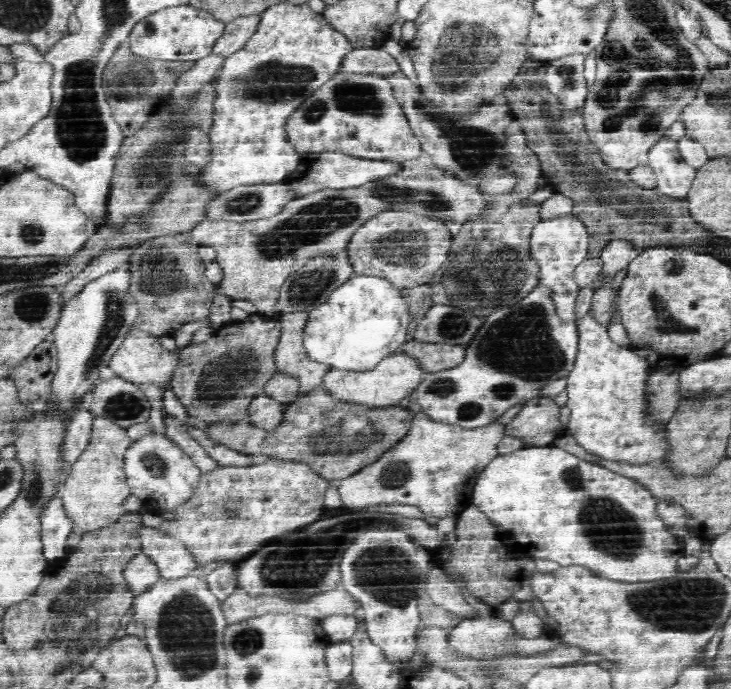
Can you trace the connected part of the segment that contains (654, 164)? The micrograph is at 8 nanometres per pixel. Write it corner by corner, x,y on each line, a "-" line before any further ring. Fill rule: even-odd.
662,138
645,157
657,179
657,190
672,198
685,198
690,193
697,169
683,163
674,140

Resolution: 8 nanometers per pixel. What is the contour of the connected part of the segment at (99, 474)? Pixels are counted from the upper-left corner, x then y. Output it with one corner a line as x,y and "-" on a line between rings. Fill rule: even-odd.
95,417
92,440
71,466
66,484
60,488
66,518
72,524
66,546
71,551
80,537
89,530
114,522
122,513
124,499
131,493
127,474
123,469
126,447
130,442
127,430
104,417

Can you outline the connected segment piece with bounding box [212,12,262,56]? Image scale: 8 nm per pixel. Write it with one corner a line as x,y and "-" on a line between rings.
252,13
248,16
237,16
227,24
223,36
212,48
216,54
230,56
237,50
240,50
260,28
262,22
262,13

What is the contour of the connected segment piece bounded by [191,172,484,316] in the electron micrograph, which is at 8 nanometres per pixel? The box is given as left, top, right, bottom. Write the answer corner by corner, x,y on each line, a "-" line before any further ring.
444,172
433,177
428,174
420,176
395,175
368,182
360,187
351,189
324,188
299,197
290,202
283,212
276,217
237,222
235,219
206,218
192,231
194,242
212,246
216,249
216,262
222,268
223,279
220,282
221,292
233,300
250,301
257,308
258,314
274,315
271,306
278,299
278,290
283,286
292,271
298,270
310,258
320,259
326,253
344,253
356,232
372,218
387,211
399,211
424,217
442,220
444,222
472,218
483,209
484,196
475,186
466,182
454,172

